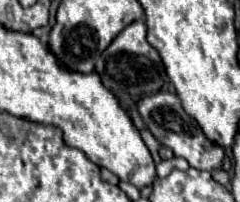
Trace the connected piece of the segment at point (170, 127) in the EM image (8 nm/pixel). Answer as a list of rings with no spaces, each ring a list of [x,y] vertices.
[[[158,91],[154,95],[144,97],[138,103],[138,111],[140,111],[144,123],[148,125],[150,133],[162,145],[170,147],[174,151],[174,157],[184,157],[190,163],[190,167],[200,169],[200,171],[214,171],[214,169],[222,167],[222,161],[224,161],[222,147],[218,147],[216,143],[212,143],[212,141],[208,141],[204,137],[200,125],[182,109],[182,103],[180,103],[180,99],[174,93],[170,93],[170,91]]]

